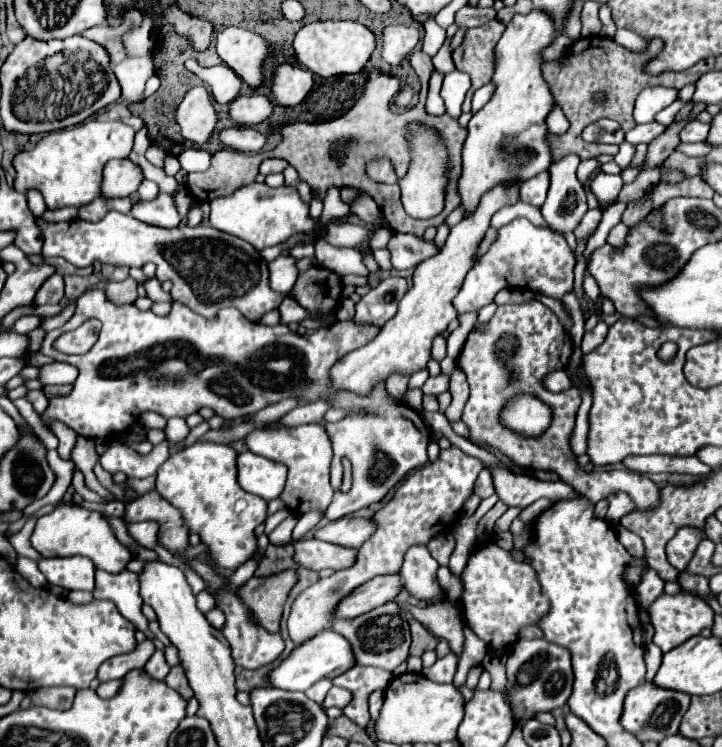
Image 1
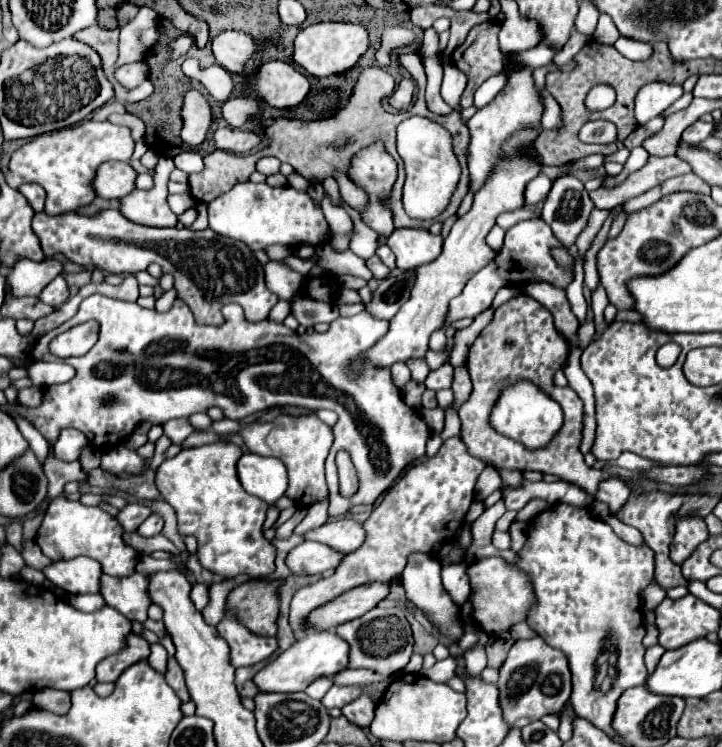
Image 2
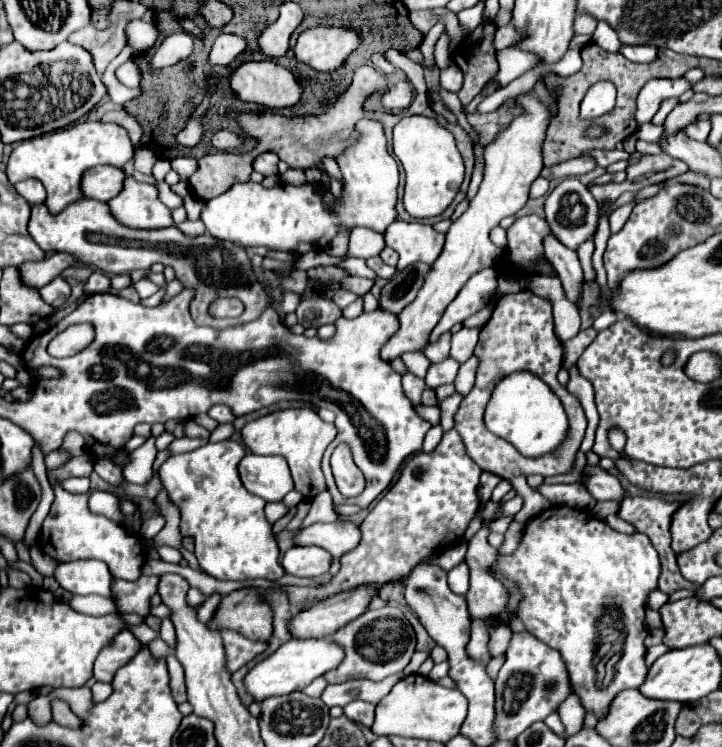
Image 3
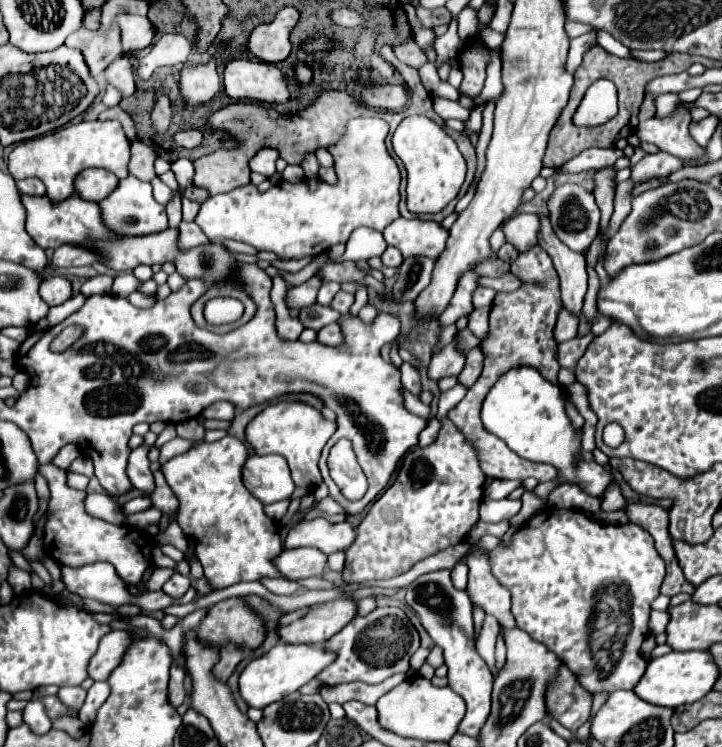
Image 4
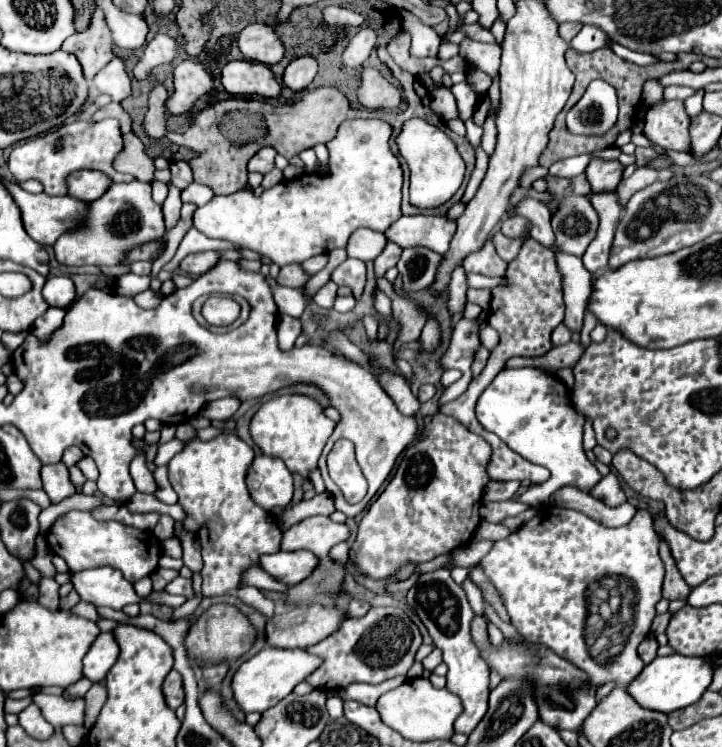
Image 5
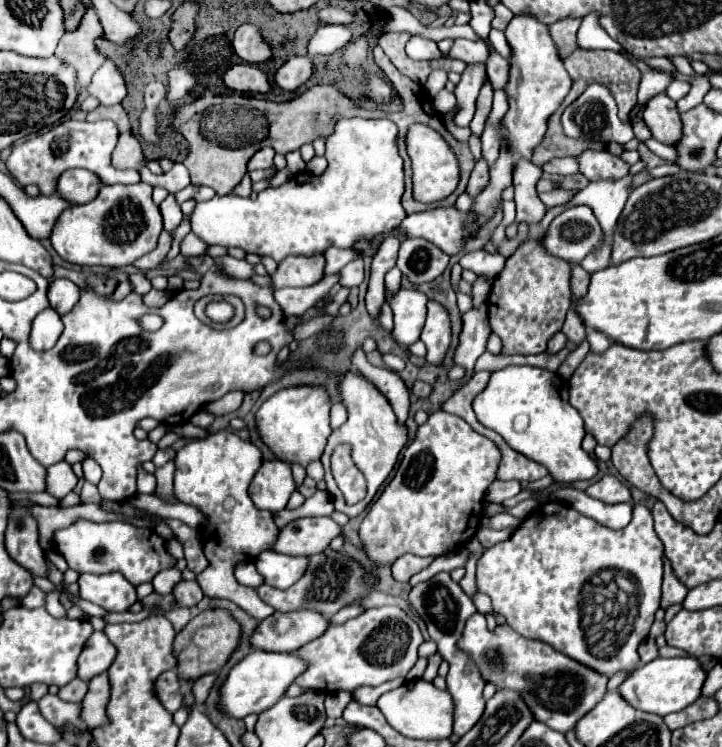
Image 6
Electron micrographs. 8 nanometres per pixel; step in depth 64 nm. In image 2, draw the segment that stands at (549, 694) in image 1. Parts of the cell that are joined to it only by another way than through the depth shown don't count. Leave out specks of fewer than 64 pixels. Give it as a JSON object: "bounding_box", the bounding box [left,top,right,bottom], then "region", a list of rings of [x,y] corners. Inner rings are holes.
{"bounding_box":[498,636,570,730],"region":[[[540,636],[528,640],[516,640],[508,652],[506,662],[500,668],[498,692],[500,708],[504,712],[504,722],[510,730],[524,728],[546,714],[558,714],[566,700],[570,698],[570,670],[566,656],[548,646]]]}

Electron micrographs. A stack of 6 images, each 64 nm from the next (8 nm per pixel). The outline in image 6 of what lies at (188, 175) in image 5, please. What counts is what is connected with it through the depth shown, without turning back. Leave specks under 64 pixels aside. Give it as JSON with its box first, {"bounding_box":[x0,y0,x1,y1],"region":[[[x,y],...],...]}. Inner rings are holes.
{"bounding_box":[140,164,190,192],"region":[[[174,164],[174,168],[170,170],[170,172],[166,172],[166,174],[162,174],[162,176],[154,176],[154,174],[150,174],[150,170],[148,167],[143,165],[140,168],[140,176],[141,180],[144,182],[148,182],[148,184],[152,184],[152,186],[160,186],[160,188],[166,188],[168,192],[178,192],[178,190],[182,190],[182,188],[186,188],[188,184],[190,184],[190,176],[188,176],[188,170],[186,170],[186,166],[184,164]]]}

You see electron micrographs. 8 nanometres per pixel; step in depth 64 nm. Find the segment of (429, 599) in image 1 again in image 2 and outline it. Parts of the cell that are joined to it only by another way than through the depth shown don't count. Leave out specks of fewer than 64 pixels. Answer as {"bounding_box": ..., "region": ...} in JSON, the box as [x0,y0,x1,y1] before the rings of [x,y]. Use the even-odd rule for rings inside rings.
{"bounding_box":[402,554,464,646],"region":[[[412,554],[408,558],[408,566],[402,572],[402,586],[406,590],[406,598],[428,618],[428,622],[434,626],[436,634],[440,638],[444,638],[446,642],[450,642],[452,646],[456,646],[456,644],[460,644],[460,640],[464,636],[464,622],[462,622],[462,614],[460,614],[460,604],[456,604],[452,600],[452,596],[446,592],[440,572],[442,572],[442,566],[436,556]]]}

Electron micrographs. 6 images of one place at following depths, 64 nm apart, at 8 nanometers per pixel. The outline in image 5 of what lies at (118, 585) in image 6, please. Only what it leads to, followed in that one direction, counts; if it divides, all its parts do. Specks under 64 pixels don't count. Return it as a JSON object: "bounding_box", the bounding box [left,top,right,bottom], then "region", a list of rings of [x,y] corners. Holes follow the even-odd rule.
{"bounding_box":[72,568,140,610],"region":[[[94,568],[72,574],[72,586],[84,602],[122,610],[126,604],[140,602],[134,586],[114,568]]]}

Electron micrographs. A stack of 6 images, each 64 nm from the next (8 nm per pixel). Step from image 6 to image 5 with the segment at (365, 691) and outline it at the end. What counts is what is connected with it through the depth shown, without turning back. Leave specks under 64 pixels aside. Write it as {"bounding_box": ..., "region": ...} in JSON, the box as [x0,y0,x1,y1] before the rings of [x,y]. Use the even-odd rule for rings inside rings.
{"bounding_box":[338,676,406,706],"region":[[[396,676],[396,678],[390,678],[390,680],[386,680],[382,684],[376,684],[376,686],[372,686],[372,684],[350,684],[350,686],[342,688],[342,690],[338,690],[338,694],[344,700],[356,700],[356,702],[374,706],[378,702],[380,694],[400,686],[404,680],[406,680],[406,676]]]}

